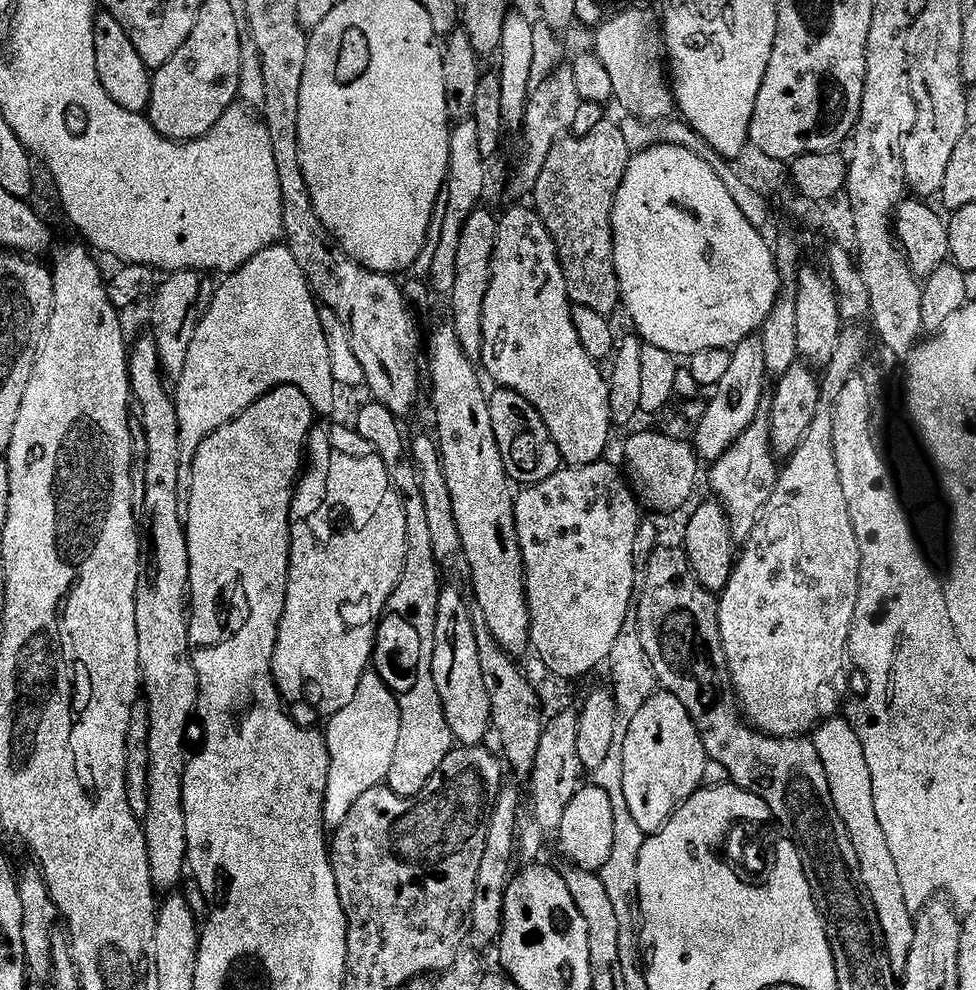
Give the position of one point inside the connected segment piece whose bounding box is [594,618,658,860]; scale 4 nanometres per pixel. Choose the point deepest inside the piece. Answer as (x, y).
(640, 683)

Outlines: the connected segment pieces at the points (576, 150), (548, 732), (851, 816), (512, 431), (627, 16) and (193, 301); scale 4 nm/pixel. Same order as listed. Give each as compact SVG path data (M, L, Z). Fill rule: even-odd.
M603 122L585 137L561 138L546 156L534 187L534 210L556 243L556 253L573 305L606 317L621 307L620 283L614 266L612 211L622 178L634 153L622 138L619 123Z
M569 710L566 713L559 714L558 717L554 717L549 719L547 723L544 725L544 733L542 734L542 738L538 742L538 754L536 755L536 765L532 768L532 774L530 777L530 783L532 783L532 825L529 826L528 829L521 831L518 836L518 852L522 857L525 856L525 861L532 862L537 859L536 856L540 851L544 848L544 839L547 838L548 835L555 833L557 829L560 827L560 823L562 822L562 814L566 814L566 806L570 806L570 798L574 798L574 794L578 791L579 788L582 787L582 780L580 780L580 775L582 775L582 769L580 767L580 759L578 758L578 722L580 721L579 715L575 711Z
M840 719L825 720L815 729L811 742L818 750L818 758L822 758L822 766L830 782L830 798L834 798L834 810L838 810L838 818L842 818L845 824L846 834L850 834L854 854L858 854L858 870L862 870L866 894L870 894L870 902L874 902L874 910L878 910L878 922L882 926L890 966L897 974L903 974L906 964L910 962L910 950L914 946L914 910L906 906L906 893L898 878L898 865L894 863L890 845L886 842L886 833L874 810L874 782L870 778L870 766L866 763L862 742L858 742L858 734L852 729L851 719Z
M497 387L495 391L491 393L488 402L490 422L494 426L494 438L498 438L498 450L502 450L502 462L508 471L508 479L520 486L549 480L555 472L560 471L562 461L558 446L546 430L546 422L542 422L538 410L534 410L534 406L530 406L522 394L511 388Z
M637 6L635 8L630 8L626 12L619 12L618 15L613 16L604 21L603 24L599 25L595 29L596 32L596 48L594 47L594 54L602 62L602 66L606 68L607 73L610 74L610 83L614 86L612 91L615 103L620 103L623 110L629 116L636 116L639 120L667 120L673 115L674 112L674 93L670 87L669 77L666 75L666 49L664 46L664 33L662 31L661 21L652 12L647 12L643 6Z
M199 271L174 272L159 281L158 287L151 297L152 332L150 338L158 346L160 370L169 381L180 379L182 370L186 370L186 354L190 354L190 342L194 342L194 330L200 323L202 300L200 304Z

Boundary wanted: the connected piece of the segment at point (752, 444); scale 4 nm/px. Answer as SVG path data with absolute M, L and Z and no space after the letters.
M764 418L757 419L734 442L721 460L715 461L712 468L711 495L722 505L724 513L732 523L732 535L737 541L747 541L756 529L756 525L768 507L768 499L776 488L778 479L777 457L772 450L772 430L769 421Z

